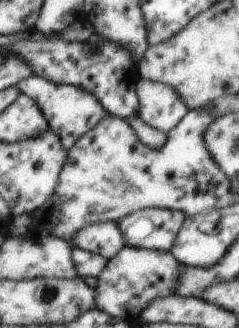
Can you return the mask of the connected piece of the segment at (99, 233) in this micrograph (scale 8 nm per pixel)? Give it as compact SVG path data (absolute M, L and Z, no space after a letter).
M107 221L81 228L81 232L73 236L73 245L109 260L126 244L117 223Z

